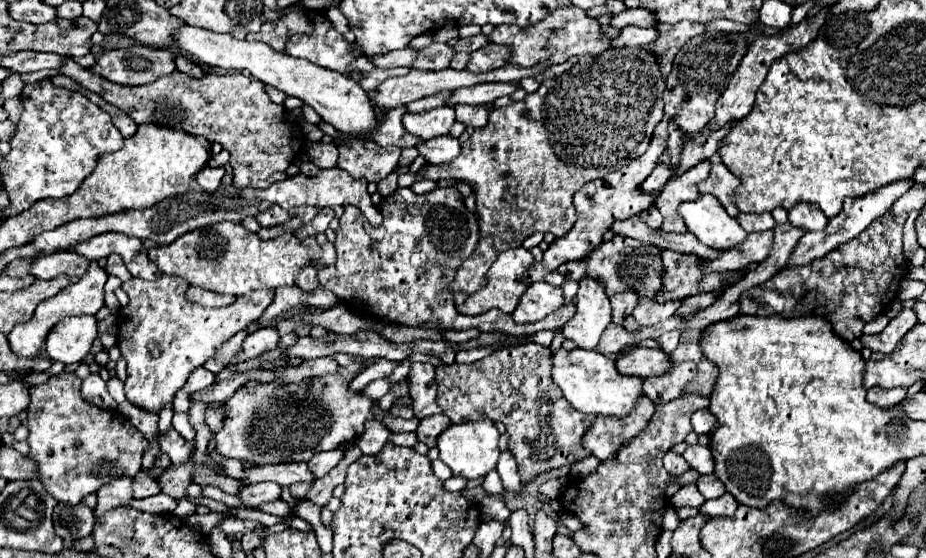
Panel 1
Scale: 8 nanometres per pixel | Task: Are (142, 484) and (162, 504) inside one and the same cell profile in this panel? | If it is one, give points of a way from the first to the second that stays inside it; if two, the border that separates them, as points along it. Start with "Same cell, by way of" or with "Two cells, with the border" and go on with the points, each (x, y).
Two cells, with the border (133, 499), (150, 498), (161, 493)

